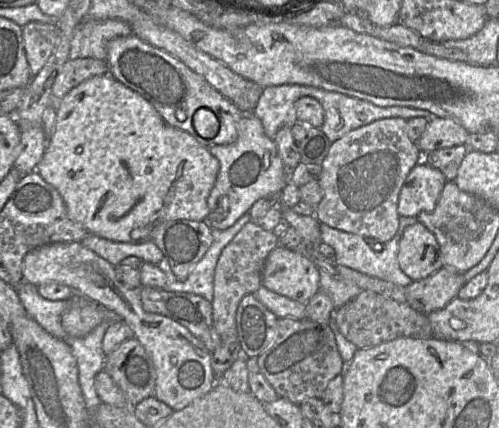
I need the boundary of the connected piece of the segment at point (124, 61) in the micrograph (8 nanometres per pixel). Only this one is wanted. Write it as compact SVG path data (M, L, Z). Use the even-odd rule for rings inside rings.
M130 34L108 42L106 62L112 77L151 103L168 125L189 133L201 145L209 149L213 145L227 145L236 140L237 125L244 114L202 76L174 56ZM199 108L210 109L218 119L219 129L212 138L201 137L193 127L193 115Z

